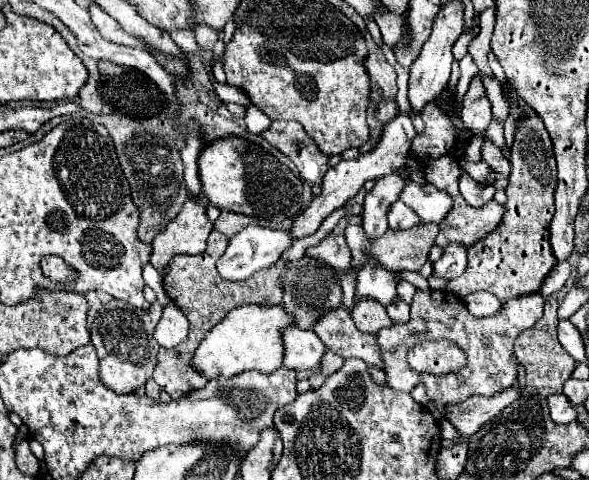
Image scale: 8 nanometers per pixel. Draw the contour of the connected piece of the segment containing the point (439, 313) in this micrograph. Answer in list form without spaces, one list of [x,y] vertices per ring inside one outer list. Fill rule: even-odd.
[[[418,289],[410,305],[412,305],[412,313],[408,323],[394,323],[392,327],[380,329],[376,333],[376,341],[380,347],[384,373],[386,373],[386,385],[394,391],[410,393],[418,383],[424,383],[430,401],[434,401],[438,407],[440,405],[446,407],[446,405],[460,405],[474,395],[492,395],[514,385],[514,379],[518,375],[514,363],[510,361],[514,339],[522,331],[530,329],[542,317],[544,299],[540,293],[508,299],[504,309],[496,317],[474,317],[470,311],[466,311],[464,301],[448,291],[444,293],[444,291]],[[426,339],[456,341],[468,355],[466,369],[462,369],[460,373],[448,373],[444,377],[412,373],[412,369],[408,369],[408,363],[404,361],[406,351],[412,345]]]

